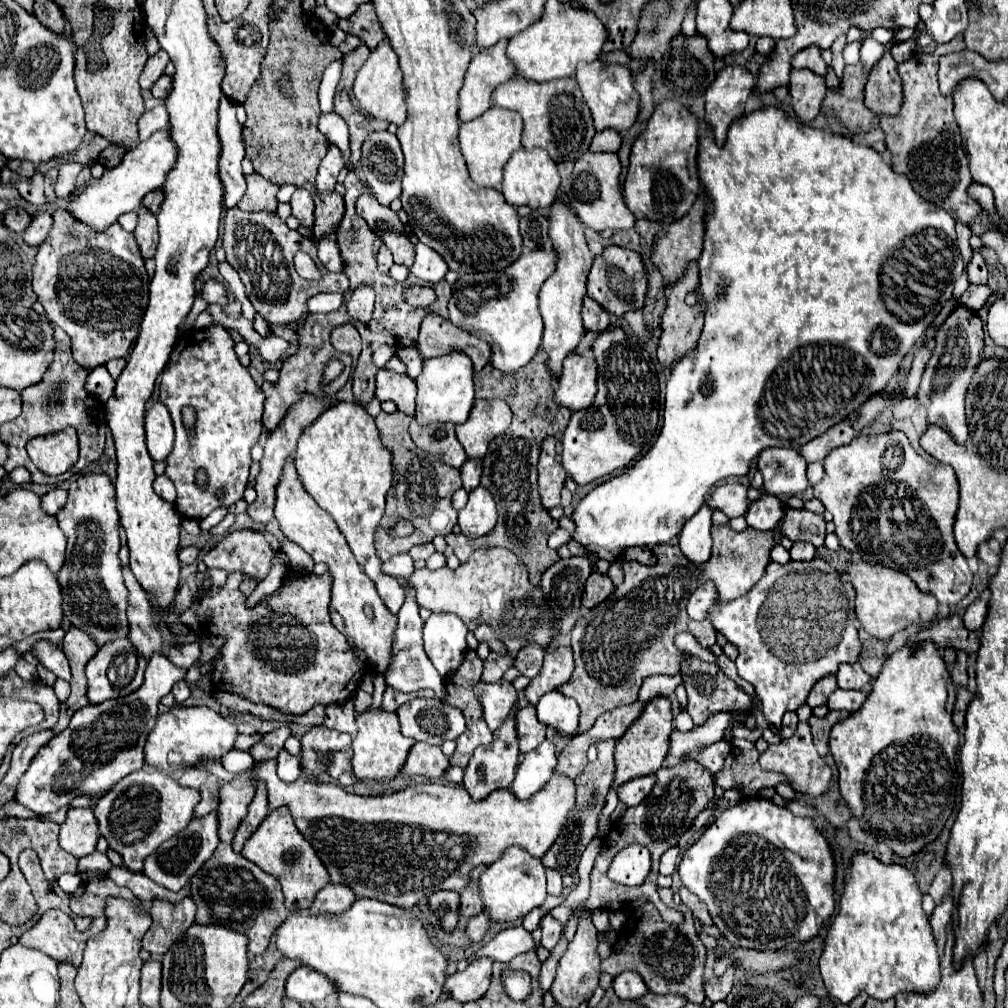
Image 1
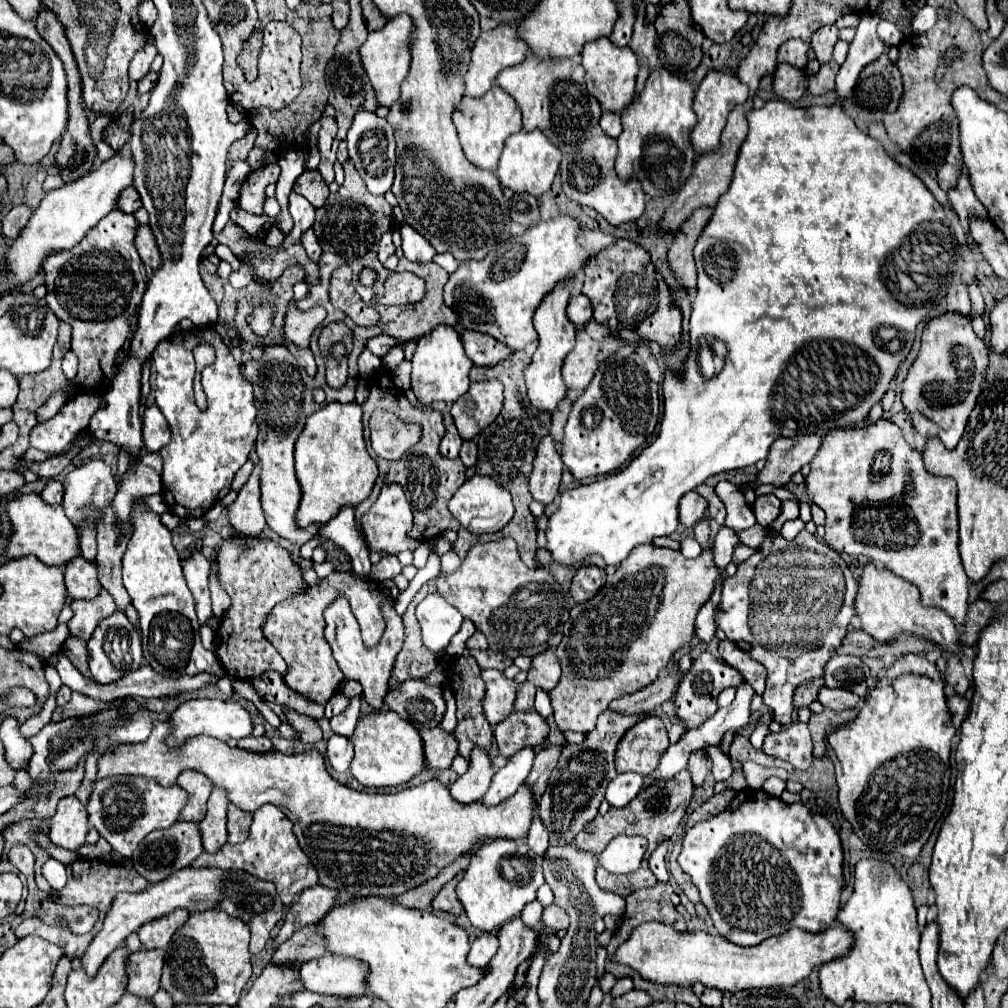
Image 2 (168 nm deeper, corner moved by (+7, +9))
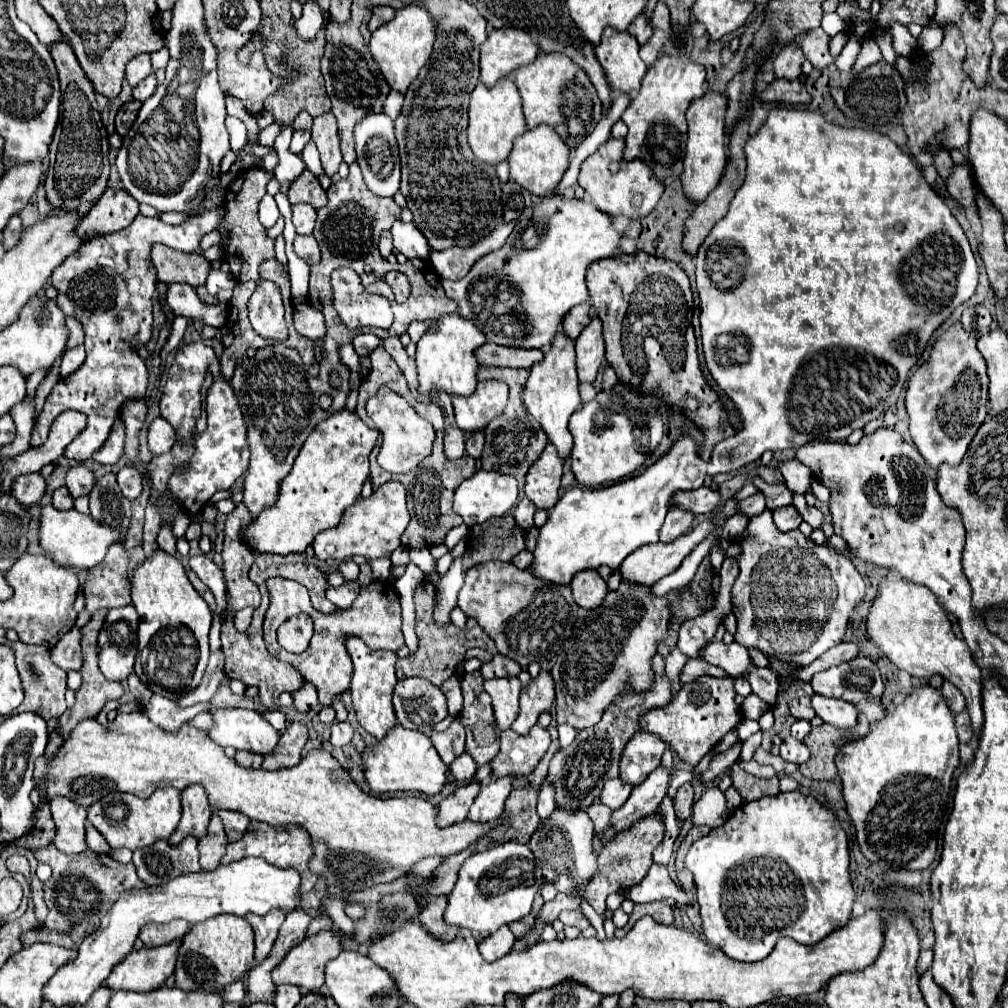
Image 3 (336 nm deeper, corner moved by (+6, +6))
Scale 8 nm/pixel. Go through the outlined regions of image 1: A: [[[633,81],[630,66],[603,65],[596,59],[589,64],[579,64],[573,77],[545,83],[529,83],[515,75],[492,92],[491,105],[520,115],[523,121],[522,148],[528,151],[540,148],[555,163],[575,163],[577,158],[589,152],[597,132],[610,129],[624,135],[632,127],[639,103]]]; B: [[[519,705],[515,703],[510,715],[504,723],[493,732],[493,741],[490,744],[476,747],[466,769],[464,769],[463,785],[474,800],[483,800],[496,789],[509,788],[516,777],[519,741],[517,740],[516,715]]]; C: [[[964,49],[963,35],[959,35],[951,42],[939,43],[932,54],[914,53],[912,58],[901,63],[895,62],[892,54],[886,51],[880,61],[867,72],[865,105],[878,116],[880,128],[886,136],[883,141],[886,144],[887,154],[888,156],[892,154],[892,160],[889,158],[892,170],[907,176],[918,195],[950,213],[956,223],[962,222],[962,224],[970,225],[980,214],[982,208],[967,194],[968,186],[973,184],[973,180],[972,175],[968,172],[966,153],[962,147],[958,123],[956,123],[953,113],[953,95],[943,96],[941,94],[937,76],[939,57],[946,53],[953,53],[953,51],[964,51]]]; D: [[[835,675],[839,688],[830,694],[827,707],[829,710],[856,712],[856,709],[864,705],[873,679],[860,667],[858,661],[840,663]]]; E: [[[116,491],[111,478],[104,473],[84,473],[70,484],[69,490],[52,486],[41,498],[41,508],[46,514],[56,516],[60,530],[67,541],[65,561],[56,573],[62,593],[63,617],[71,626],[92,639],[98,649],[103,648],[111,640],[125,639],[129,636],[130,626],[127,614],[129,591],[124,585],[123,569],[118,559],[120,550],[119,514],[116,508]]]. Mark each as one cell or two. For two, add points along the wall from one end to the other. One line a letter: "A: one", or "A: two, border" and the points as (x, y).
A: two, border (574, 76), (586, 104), (596, 132)
B: one
C: two, border (897, 63), (896, 70), (902, 89), (900, 108), (894, 114), (879, 113), (877, 115)
D: two, border (839, 687), (853, 689), (867, 690)
E: two, border (68, 490), (65, 503), (54, 514)

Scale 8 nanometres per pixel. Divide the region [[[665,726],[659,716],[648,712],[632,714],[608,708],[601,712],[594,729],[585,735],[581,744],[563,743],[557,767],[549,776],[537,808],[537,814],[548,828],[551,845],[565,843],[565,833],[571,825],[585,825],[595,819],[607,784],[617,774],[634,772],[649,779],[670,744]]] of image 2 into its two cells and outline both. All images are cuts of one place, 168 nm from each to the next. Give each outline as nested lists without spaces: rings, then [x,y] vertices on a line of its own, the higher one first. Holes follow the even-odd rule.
[[[608,708],[601,712],[594,729],[585,735],[584,741],[578,743],[563,743],[561,754],[557,767],[553,768],[547,787],[543,792],[540,802],[538,802],[537,814],[541,821],[548,828],[550,844],[565,843],[565,833],[569,831],[571,825],[585,825],[595,819],[599,811],[599,805],[605,798],[605,790],[609,781],[617,776],[615,767],[615,753],[621,738],[625,736],[625,732],[634,727],[637,722],[648,716],[648,712],[640,712],[638,714],[615,711]]]
[[[649,713],[628,729],[615,753],[616,772],[634,772],[649,779],[670,744],[665,726],[659,716]]]

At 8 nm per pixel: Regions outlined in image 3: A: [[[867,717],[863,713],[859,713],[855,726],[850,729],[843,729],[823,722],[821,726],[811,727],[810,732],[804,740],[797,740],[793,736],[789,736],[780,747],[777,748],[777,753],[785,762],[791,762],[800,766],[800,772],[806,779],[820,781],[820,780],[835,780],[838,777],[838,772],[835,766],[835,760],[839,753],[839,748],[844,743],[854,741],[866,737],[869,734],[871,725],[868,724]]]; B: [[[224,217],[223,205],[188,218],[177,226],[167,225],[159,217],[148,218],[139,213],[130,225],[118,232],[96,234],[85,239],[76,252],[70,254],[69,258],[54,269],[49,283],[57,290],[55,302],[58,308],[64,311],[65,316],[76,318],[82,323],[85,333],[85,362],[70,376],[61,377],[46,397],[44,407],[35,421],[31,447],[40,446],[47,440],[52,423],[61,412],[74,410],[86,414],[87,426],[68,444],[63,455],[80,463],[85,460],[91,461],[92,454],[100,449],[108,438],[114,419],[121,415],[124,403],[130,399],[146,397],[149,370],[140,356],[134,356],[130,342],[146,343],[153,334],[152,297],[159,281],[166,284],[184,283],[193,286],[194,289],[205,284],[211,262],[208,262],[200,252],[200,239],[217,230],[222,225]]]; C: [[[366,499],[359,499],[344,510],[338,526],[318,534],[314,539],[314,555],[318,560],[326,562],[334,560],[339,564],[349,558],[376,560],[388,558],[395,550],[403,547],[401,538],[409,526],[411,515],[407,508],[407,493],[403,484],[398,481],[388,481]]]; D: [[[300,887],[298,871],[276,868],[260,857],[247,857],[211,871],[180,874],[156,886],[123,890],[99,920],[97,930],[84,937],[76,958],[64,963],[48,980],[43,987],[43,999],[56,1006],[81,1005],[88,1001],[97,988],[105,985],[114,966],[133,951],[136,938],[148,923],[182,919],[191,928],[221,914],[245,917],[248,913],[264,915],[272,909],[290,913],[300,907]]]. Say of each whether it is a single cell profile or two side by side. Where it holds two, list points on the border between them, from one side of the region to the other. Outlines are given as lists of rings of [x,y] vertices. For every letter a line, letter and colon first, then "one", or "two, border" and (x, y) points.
A: two, border (803, 740), (810, 754), (809, 758), (799, 765)
B: two, border (199, 252), (187, 252), (162, 243), (154, 243), (150, 247), (150, 261), (158, 281)
C: one
D: one

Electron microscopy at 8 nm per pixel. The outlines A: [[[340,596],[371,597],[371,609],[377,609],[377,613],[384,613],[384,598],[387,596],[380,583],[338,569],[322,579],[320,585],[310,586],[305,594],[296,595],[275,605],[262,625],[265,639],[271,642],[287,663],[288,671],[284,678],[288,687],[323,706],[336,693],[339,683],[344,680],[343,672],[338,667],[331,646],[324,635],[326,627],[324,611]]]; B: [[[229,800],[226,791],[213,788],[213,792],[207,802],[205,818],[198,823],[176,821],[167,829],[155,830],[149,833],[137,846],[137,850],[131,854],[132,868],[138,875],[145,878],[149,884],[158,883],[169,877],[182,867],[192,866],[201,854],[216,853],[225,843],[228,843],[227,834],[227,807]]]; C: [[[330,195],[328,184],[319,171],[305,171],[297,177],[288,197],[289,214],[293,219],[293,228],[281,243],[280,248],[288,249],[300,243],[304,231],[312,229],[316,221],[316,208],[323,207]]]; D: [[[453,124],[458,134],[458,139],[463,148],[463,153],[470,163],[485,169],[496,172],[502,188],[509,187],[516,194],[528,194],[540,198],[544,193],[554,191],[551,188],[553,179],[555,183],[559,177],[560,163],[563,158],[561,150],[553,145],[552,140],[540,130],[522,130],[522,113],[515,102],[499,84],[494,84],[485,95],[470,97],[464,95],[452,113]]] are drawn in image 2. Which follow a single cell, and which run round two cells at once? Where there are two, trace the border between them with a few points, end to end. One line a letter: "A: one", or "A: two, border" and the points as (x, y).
A: one
B: two, border (198, 824), (201, 845), (204, 851)
C: two, border (292, 192), (297, 192), (304, 196), (316, 207)
D: two, border (522, 130), (514, 132), (504, 141), (496, 172)

